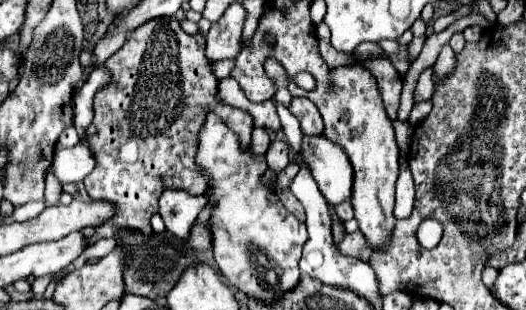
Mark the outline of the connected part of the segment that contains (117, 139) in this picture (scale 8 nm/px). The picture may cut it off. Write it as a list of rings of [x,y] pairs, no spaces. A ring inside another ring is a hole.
[[[154,18],[146,24],[138,26],[134,32],[128,34],[126,44],[106,60],[106,72],[110,72],[110,82],[102,86],[94,96],[94,126],[96,134],[88,136],[86,144],[94,154],[96,166],[86,176],[86,192],[94,200],[110,200],[116,204],[118,214],[108,222],[96,227],[96,232],[88,238],[88,246],[93,245],[103,238],[110,238],[122,228],[138,228],[144,234],[150,234],[150,218],[158,212],[158,198],[162,192],[162,186],[184,190],[192,196],[202,196],[208,188],[208,176],[198,168],[196,164],[196,152],[198,152],[198,132],[202,130],[206,112],[214,112],[238,138],[242,148],[250,144],[250,134],[254,128],[252,116],[244,110],[238,110],[234,106],[222,104],[218,100],[218,78],[212,74],[212,62],[204,54],[206,42],[202,36],[190,36],[182,30],[180,22],[176,18]],[[126,140],[138,142],[138,160],[136,162],[122,162],[118,152],[120,146]]]

